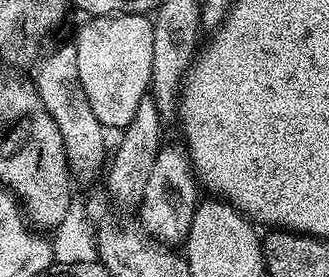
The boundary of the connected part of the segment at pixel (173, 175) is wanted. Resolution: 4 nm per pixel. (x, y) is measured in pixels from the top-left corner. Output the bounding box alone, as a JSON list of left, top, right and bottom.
[137,144,201,247]

